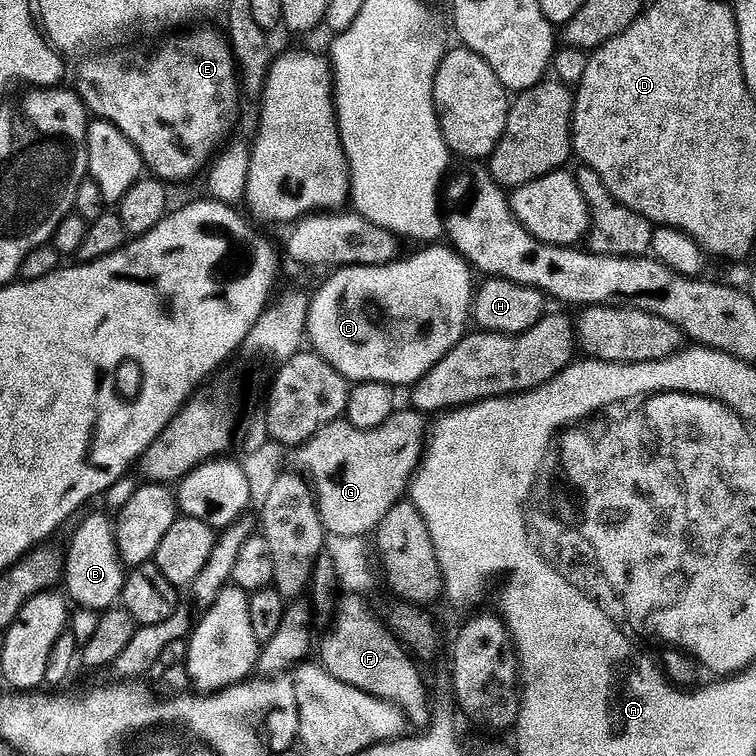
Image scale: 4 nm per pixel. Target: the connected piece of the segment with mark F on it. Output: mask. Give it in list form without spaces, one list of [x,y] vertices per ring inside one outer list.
[[[344,594],[337,599],[335,615],[330,620],[332,625],[320,644],[320,667],[334,678],[400,708],[409,725],[427,725],[430,692],[426,686],[424,689],[424,682],[416,670],[417,663],[392,634],[389,625],[364,609],[363,599],[365,597],[360,594]]]

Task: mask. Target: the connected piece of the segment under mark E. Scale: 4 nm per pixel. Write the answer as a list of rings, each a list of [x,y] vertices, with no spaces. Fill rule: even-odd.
[[[223,31],[188,32],[158,45],[149,56],[144,52],[120,51],[124,50],[104,50],[83,61],[80,81],[74,88],[85,109],[97,120],[114,122],[134,142],[151,175],[173,182],[188,180],[195,172],[203,173],[214,153],[225,143],[224,136],[237,127],[242,112],[240,77],[227,35]]]

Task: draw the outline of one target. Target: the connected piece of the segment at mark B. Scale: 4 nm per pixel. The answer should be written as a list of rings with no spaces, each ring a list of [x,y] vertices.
[[[100,512],[83,516],[79,517],[80,525],[73,530],[72,537],[69,538],[68,544],[66,543],[62,588],[67,599],[75,607],[89,608],[101,613],[119,601],[126,575],[126,565],[118,554],[113,517],[103,516]]]

